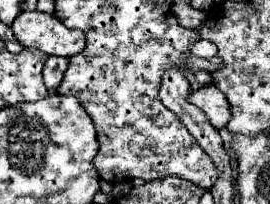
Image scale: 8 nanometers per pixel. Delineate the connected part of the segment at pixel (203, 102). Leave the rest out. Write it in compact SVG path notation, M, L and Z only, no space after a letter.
M205 85L197 91L191 91L189 101L207 115L207 119L211 121L211 125L215 125L215 129L223 129L231 119L229 103L215 85Z

